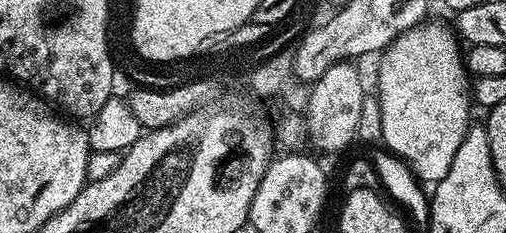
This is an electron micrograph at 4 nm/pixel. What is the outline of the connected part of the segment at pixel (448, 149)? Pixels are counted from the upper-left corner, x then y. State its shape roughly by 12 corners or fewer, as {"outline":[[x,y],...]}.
{"outline":[[426,21],[377,67],[384,146],[422,184],[471,126],[452,26]]}

